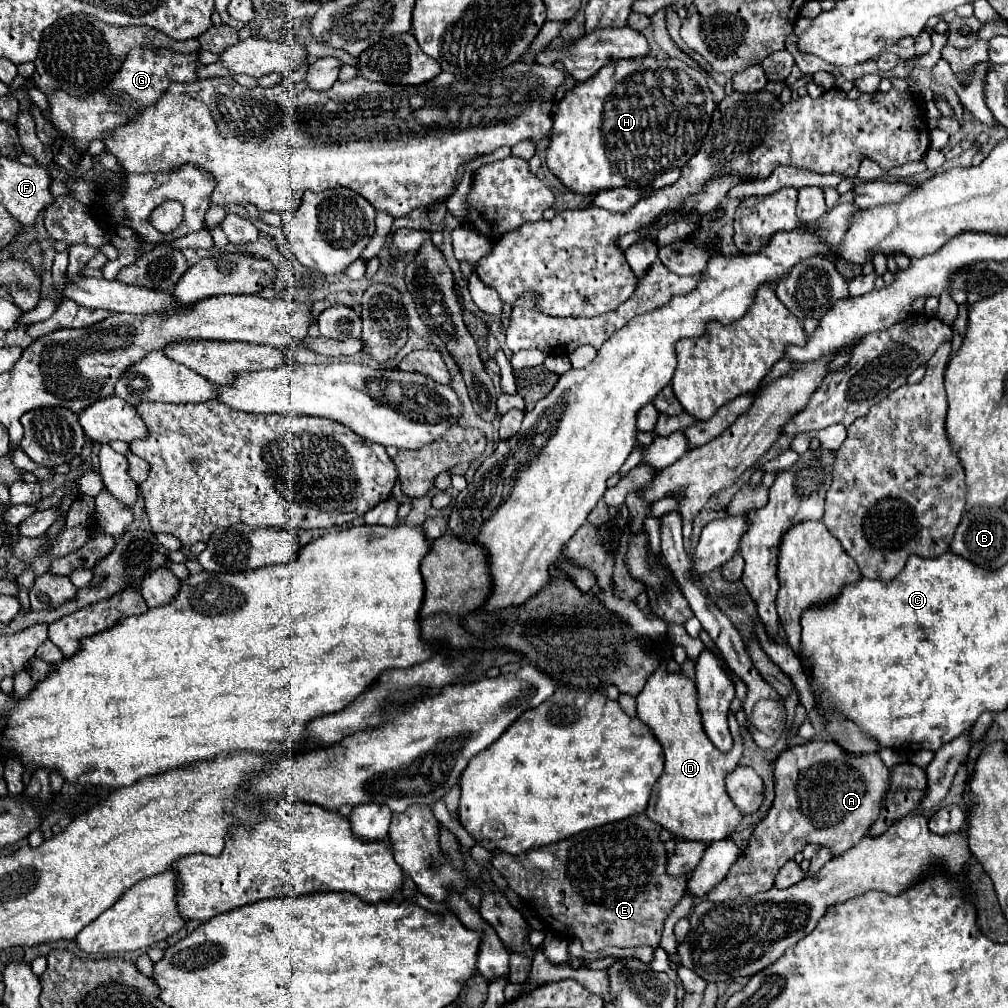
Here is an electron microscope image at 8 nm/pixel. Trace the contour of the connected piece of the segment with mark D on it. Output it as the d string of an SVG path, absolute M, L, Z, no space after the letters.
M670 645L662 653L658 669L648 677L642 693L636 697L638 719L652 729L666 757L664 773L652 789L646 815L660 827L672 831L678 839L712 843L730 837L736 825L742 821L742 815L730 801L724 787L726 773L738 767L738 761L743 754L740 725L735 715L730 712L728 724L734 739L732 751L722 753L714 749L702 727L702 717L698 711L698 691L694 681L688 679L684 673L670 673L666 667L668 659L672 659Z

